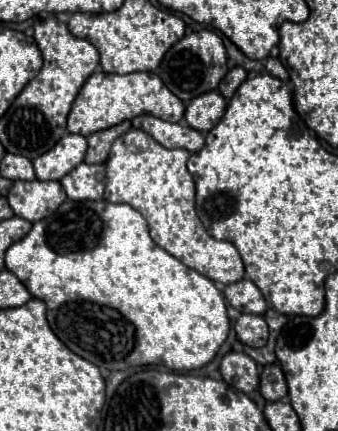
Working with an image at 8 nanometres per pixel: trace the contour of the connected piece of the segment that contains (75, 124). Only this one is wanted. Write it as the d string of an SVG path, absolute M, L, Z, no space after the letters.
M98 72L92 74L78 92L68 116L68 130L72 134L90 136L124 120L132 120L138 114L154 114L168 122L180 122L184 118L184 104L164 86L164 82L154 72L132 72L124 76Z

